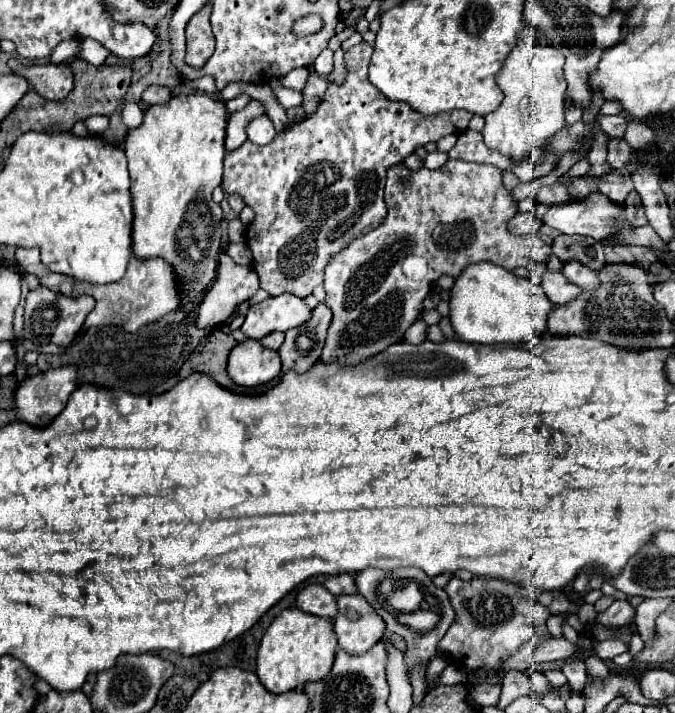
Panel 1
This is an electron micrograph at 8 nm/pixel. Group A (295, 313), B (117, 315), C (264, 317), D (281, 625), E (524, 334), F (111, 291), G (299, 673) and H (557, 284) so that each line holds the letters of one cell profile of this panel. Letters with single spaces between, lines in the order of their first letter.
A C
B F
D G
E
H

